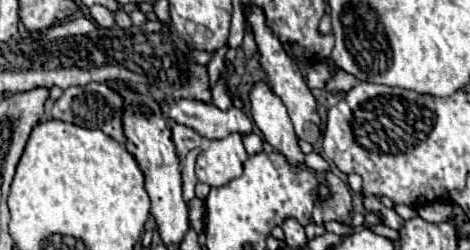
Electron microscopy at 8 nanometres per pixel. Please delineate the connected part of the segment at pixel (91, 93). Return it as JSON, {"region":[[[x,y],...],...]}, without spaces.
{"region":[[[90,82],[86,86],[70,86],[70,90],[64,90],[64,94],[52,106],[52,118],[72,122],[84,128],[98,128],[104,134],[112,136],[114,140],[124,142],[120,116],[122,116],[122,98],[110,86],[98,82]]]}

